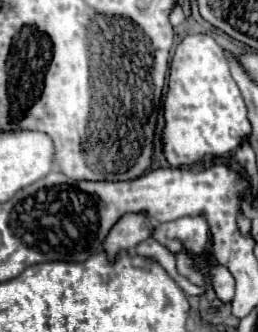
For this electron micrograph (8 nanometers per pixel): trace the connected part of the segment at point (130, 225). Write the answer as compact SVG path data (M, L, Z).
M127 213L123 215L105 239L105 251L113 261L119 251L133 251L137 243L147 239L153 231L151 217L147 213Z

